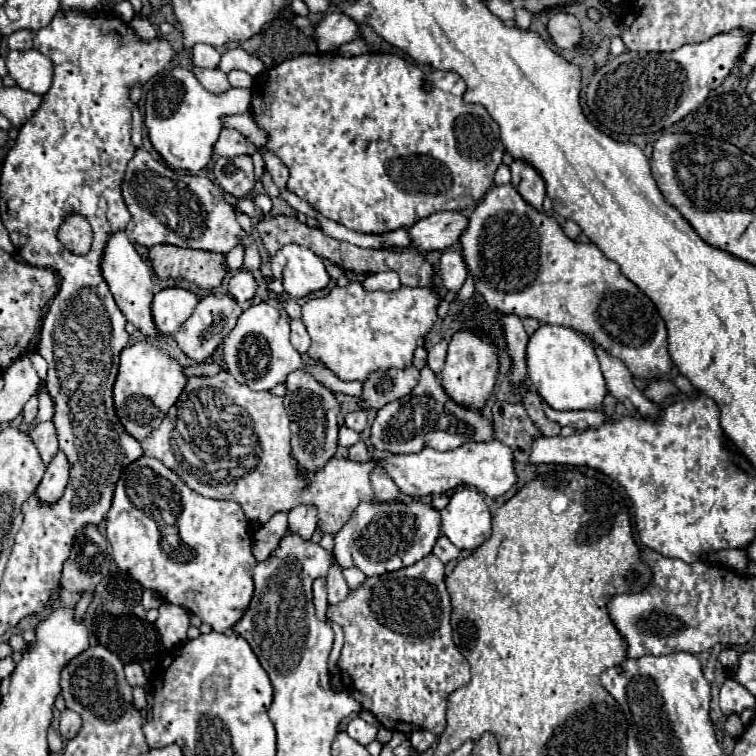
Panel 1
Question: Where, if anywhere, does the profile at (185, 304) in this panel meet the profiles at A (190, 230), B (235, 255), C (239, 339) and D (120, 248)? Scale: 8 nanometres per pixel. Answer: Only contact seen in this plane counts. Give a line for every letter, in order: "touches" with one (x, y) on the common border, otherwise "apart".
A: apart
B: apart
C: apart
D: touches (153, 316)

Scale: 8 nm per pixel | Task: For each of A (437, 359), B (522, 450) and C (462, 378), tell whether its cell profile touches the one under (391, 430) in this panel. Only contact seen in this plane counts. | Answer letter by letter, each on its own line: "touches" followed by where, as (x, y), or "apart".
A: touches (430, 369)
B: touches (492, 429)
C: touches (455, 401)

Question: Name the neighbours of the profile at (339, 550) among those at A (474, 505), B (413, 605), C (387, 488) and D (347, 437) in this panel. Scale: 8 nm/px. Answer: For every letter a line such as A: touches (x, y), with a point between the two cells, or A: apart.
A: touches (440, 521)
B: touches (400, 567)
C: touches (387, 502)
D: apart

